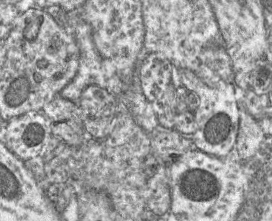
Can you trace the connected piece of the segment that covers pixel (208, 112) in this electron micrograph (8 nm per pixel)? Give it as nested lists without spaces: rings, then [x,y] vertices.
[[[179,69],[178,79],[186,90],[195,92],[199,105],[194,112],[196,130],[192,136],[195,149],[215,157],[229,157],[234,148],[239,129],[240,93],[232,82],[207,84],[189,69]]]

